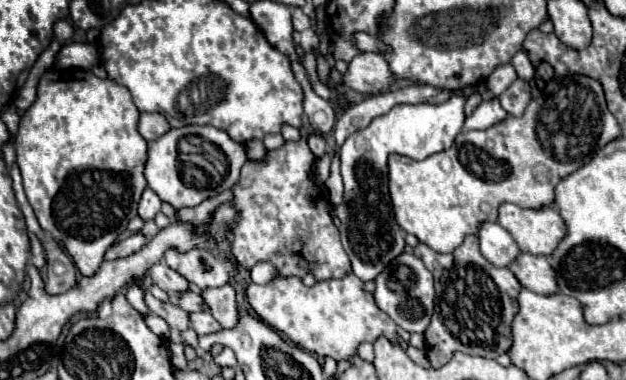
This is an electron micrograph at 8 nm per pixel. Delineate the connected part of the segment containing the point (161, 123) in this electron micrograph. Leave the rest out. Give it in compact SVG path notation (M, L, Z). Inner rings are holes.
M144 112L140 114L140 122L138 122L138 132L142 134L144 140L156 140L162 134L166 134L170 130L166 118L158 112Z

